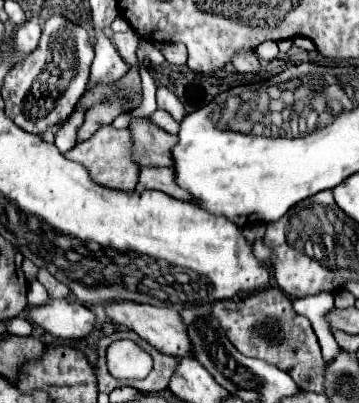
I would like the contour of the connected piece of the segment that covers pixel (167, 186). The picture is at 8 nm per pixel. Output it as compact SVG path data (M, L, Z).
M140 168L140 182L136 186L136 192L144 192L144 190L160 190L172 198L186 202L196 200L192 194L186 194L186 190L176 184L174 168Z

